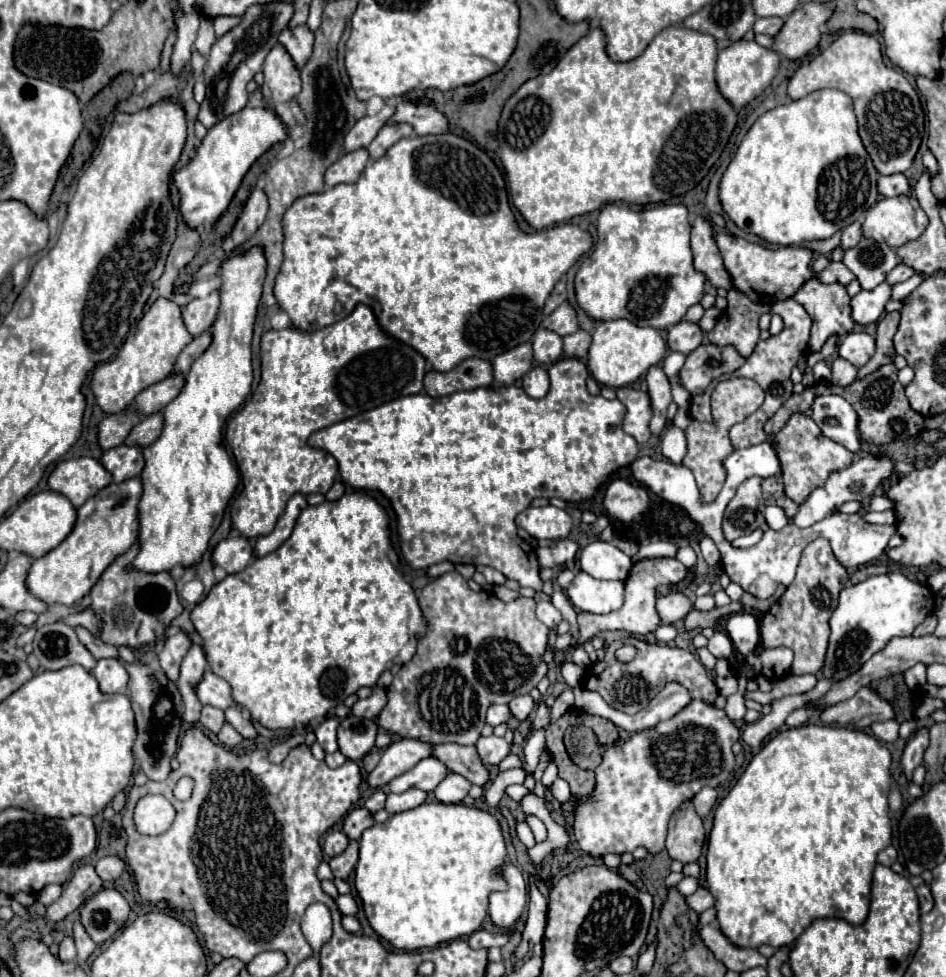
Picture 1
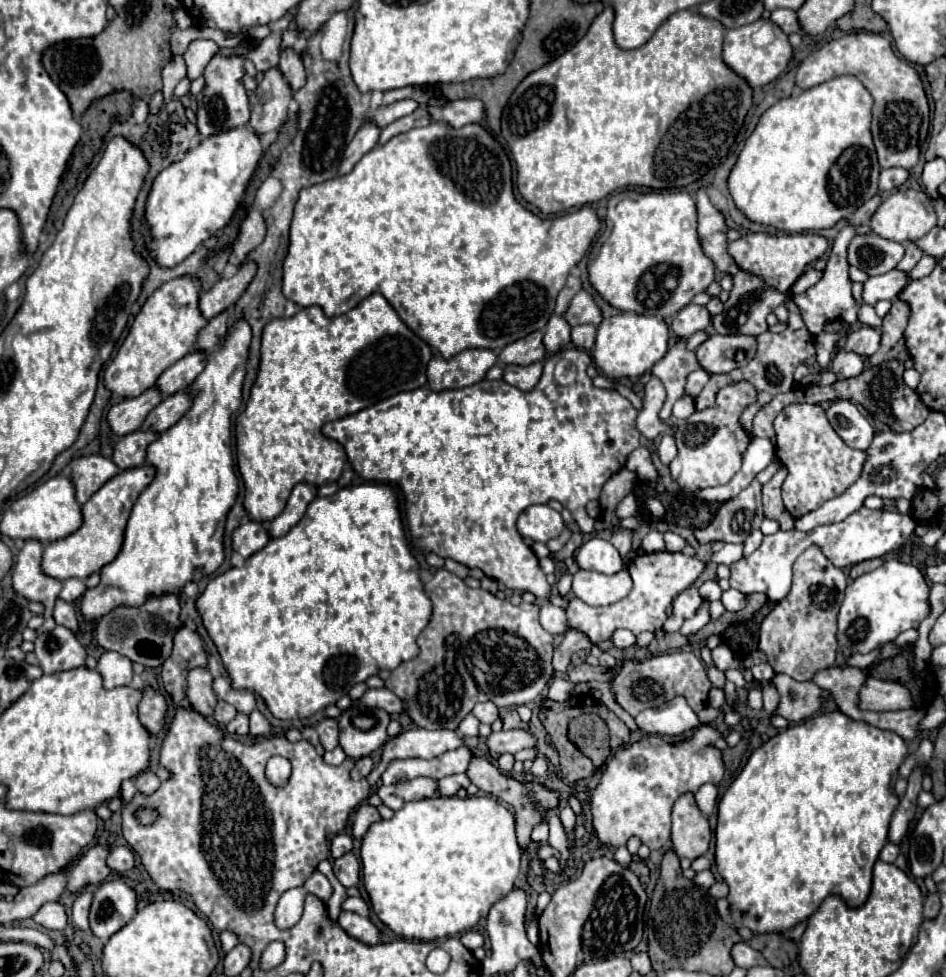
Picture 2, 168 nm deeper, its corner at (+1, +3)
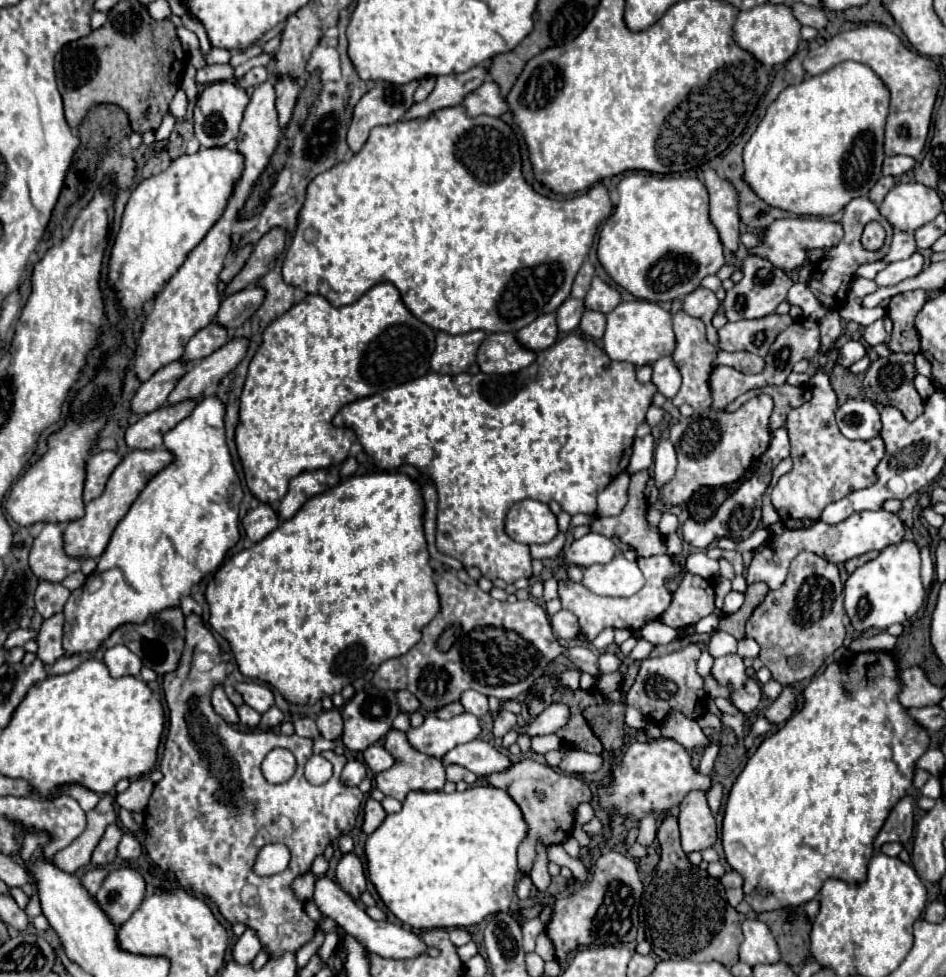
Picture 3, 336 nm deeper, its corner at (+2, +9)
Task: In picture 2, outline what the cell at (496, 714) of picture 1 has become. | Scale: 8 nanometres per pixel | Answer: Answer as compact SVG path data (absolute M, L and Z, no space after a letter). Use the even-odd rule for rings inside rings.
M486 701L486 703L478 703L478 705L474 707L472 715L476 715L480 723L492 725L492 723L500 717L500 711L498 711L498 707L496 707L492 701Z

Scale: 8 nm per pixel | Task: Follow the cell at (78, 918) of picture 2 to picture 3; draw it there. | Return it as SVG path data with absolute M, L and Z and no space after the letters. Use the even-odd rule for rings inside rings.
M93 867L93 869L89 869L89 871L85 873L85 877L83 877L83 885L91 891L91 895L95 895L95 891L101 887L105 875L107 875L107 871L105 871L103 867Z

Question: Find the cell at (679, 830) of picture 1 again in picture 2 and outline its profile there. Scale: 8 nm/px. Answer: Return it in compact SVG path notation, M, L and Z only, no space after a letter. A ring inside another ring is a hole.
M684 793L672 809L672 849L678 857L696 859L710 847L708 819L694 803L692 793Z

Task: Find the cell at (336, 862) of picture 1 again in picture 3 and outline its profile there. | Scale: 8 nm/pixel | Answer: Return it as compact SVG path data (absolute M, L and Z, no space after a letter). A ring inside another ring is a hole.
M353 853L343 855L343 859L337 865L337 883L353 901L359 901L361 893L365 891L367 879L365 879L365 871L357 855Z

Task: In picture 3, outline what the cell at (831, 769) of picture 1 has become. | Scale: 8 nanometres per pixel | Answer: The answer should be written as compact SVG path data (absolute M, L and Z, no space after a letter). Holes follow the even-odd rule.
M865 651L857 653L845 661L833 661L831 665L825 667L821 675L815 675L811 683L803 689L803 707L793 713L787 723L771 737L767 737L755 755L747 761L743 773L737 777L735 785L731 787L731 793L727 797L725 805L725 819L723 819L723 849L725 849L725 859L735 869L737 873L743 875L745 885L745 901L751 905L753 911L773 911L773 909L783 909L783 907L799 907L807 901L811 901L823 887L825 879L837 877L847 883L861 883L867 877L867 863L873 855L873 839L883 827L889 811L895 807L899 799L907 795L907 791L913 785L913 775L915 775L915 763L917 759L927 751L929 747L929 733L923 725L919 725L907 709L899 703L899 693L901 693L901 679L899 679L899 669L895 663L895 655L889 651Z

